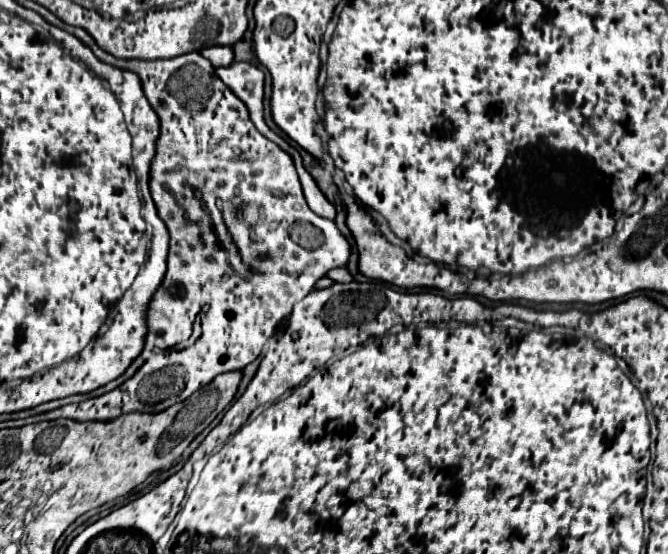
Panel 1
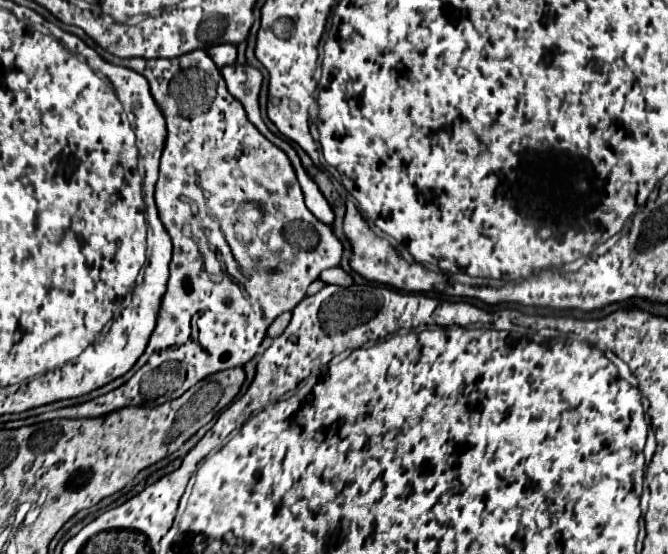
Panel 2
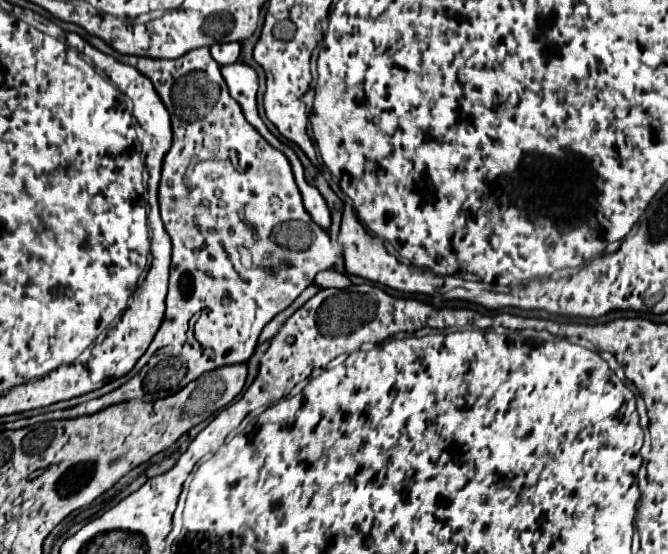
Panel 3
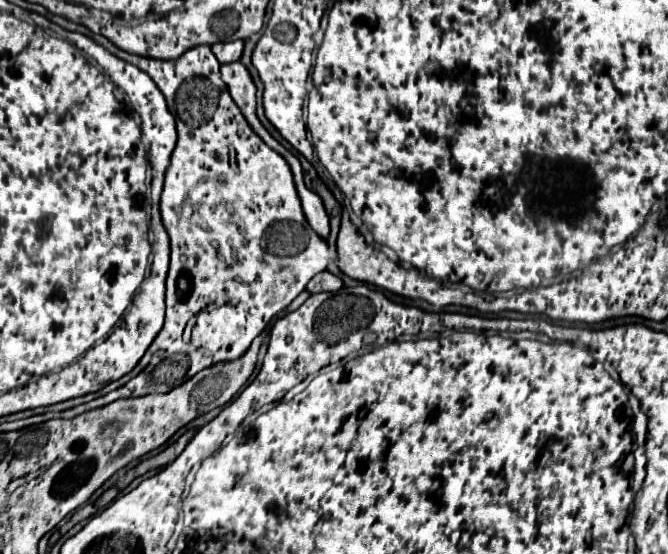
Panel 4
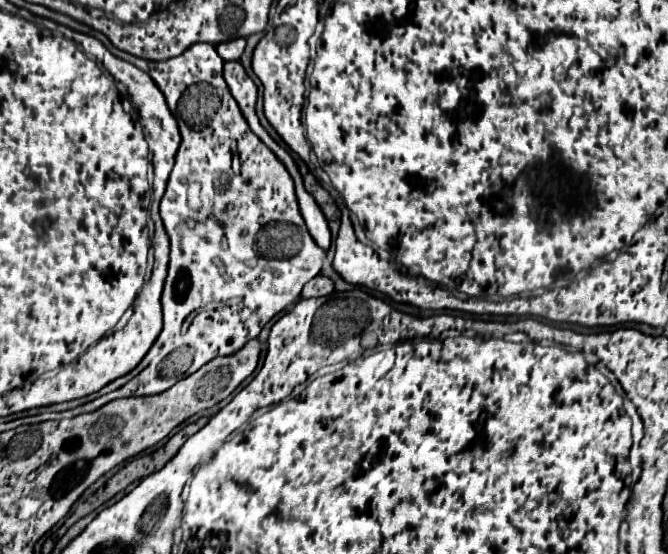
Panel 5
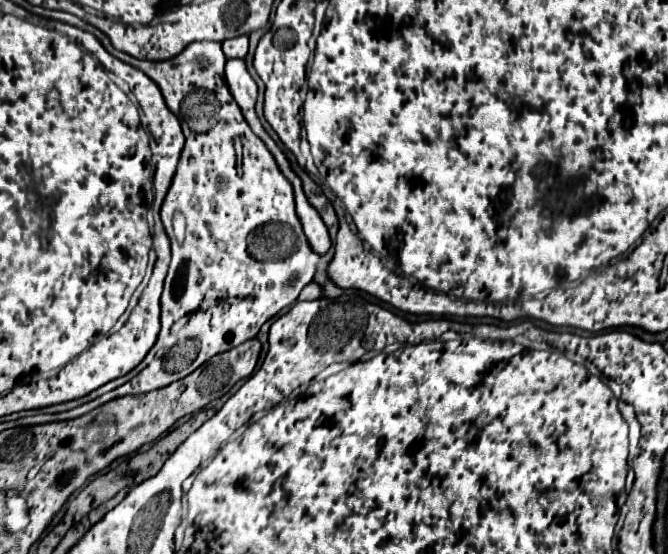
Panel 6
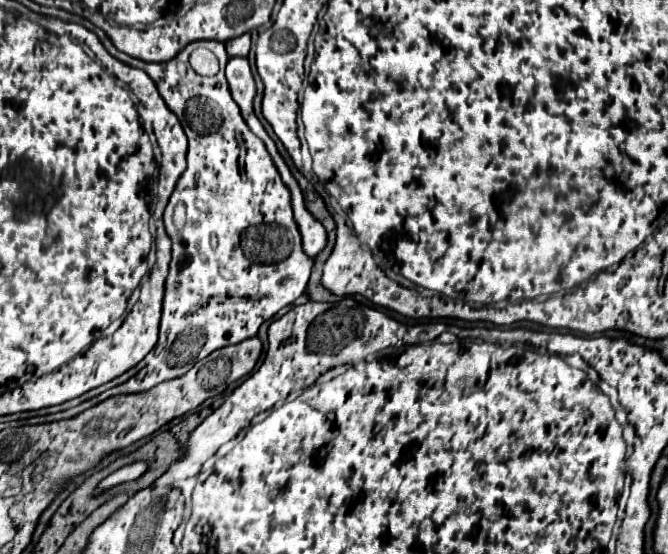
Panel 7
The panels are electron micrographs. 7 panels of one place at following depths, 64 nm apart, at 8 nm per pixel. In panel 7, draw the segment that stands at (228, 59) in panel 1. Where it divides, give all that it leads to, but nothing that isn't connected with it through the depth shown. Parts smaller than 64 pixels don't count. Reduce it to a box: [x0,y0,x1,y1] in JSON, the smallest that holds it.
[226,32,250,56]

